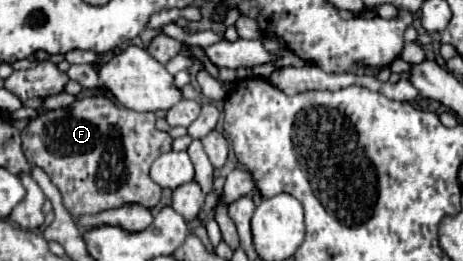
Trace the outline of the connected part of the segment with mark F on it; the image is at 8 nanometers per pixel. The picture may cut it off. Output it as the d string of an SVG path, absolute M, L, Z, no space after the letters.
M107 95L77 99L69 109L45 111L23 129L27 161L51 177L63 195L63 205L75 217L95 215L125 203L157 205L161 187L149 177L149 167L155 155L169 149L171 137L155 127L155 113L125 109Z

